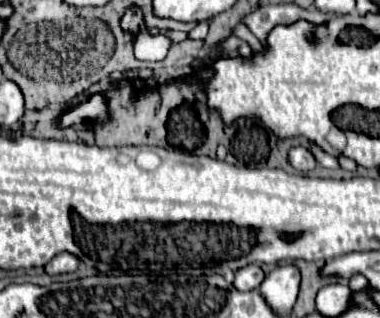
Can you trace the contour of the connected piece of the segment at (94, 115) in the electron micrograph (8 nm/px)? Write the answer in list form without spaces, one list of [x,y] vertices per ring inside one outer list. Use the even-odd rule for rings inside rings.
[[[96,94],[96,96],[92,96],[88,102],[82,102],[80,106],[68,110],[68,112],[60,118],[58,126],[64,128],[64,126],[72,126],[72,124],[84,122],[84,120],[102,122],[106,116],[108,116],[108,104],[106,104],[104,96]]]

